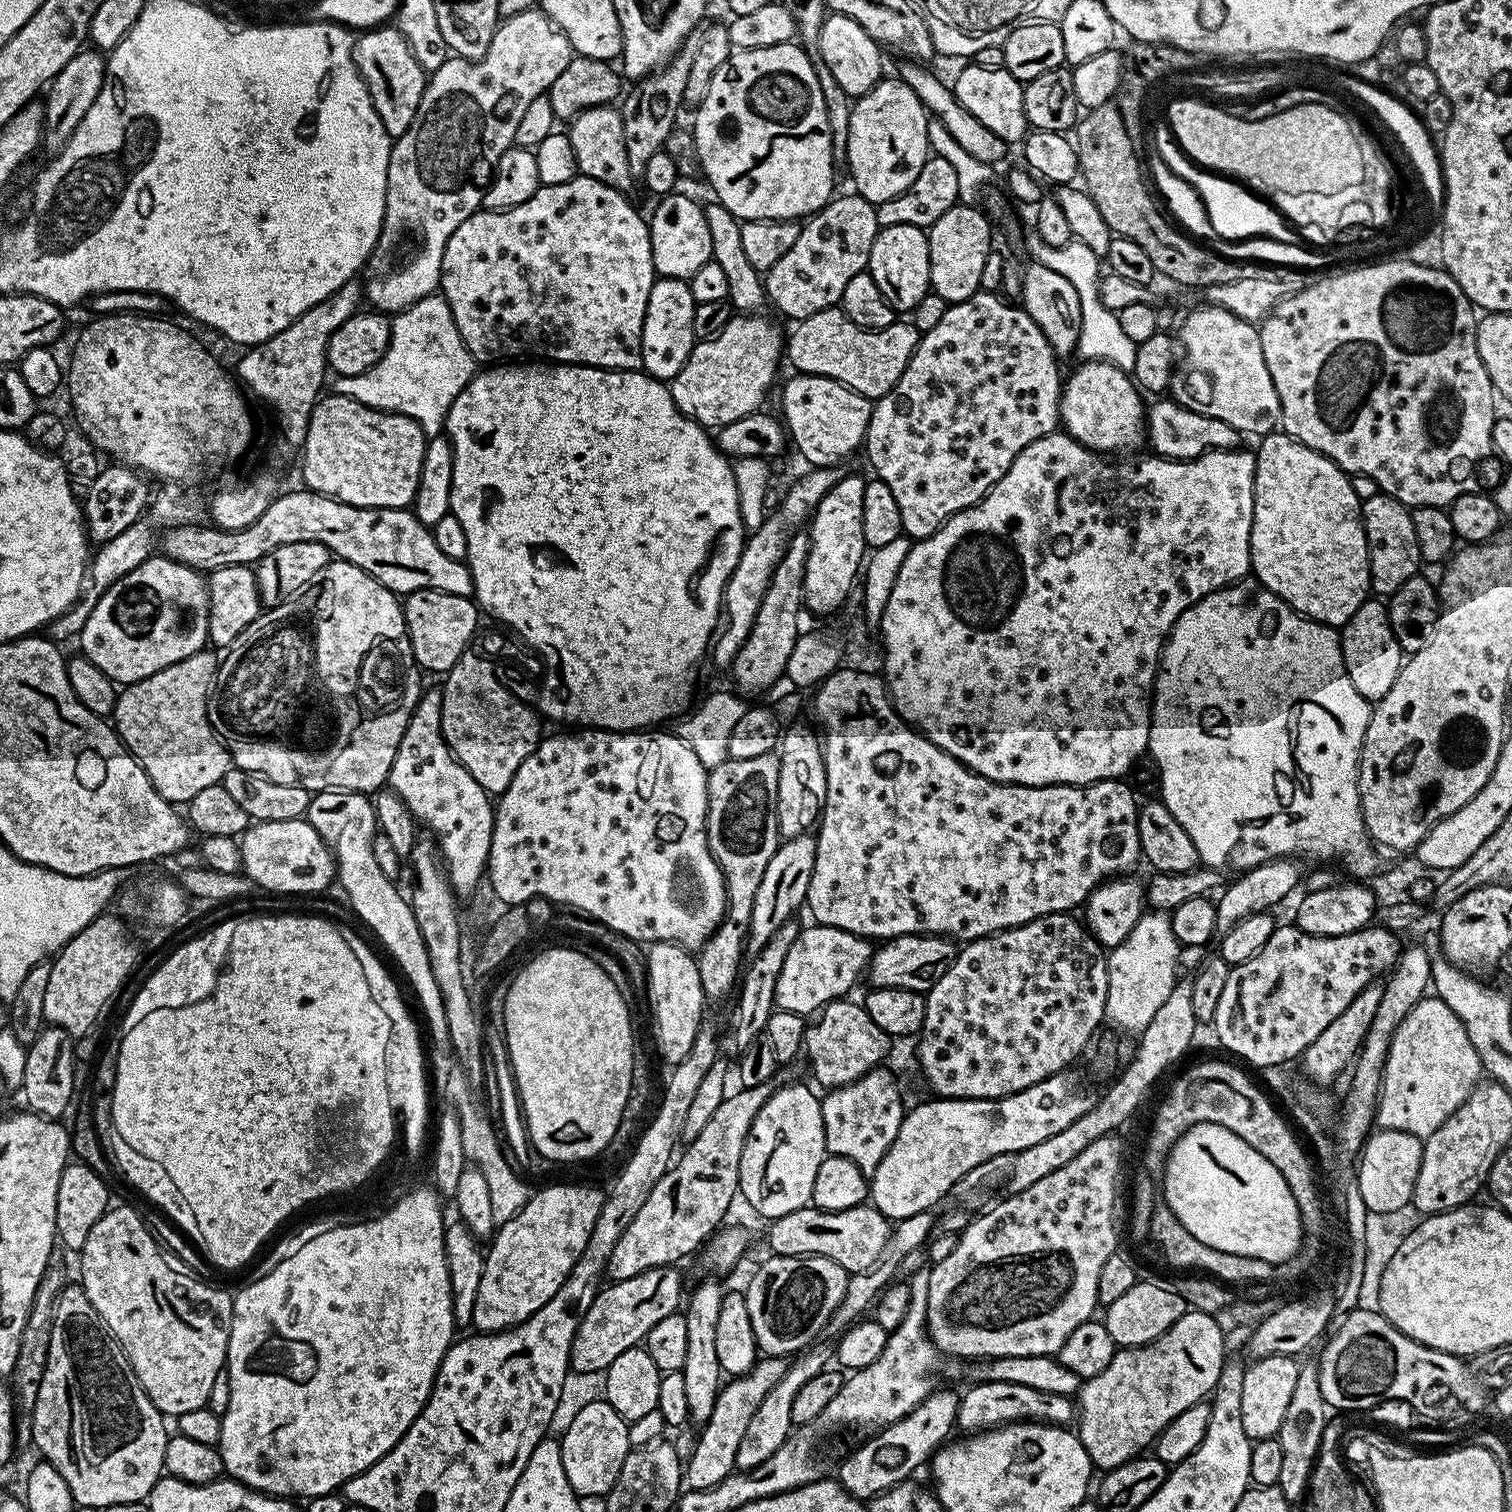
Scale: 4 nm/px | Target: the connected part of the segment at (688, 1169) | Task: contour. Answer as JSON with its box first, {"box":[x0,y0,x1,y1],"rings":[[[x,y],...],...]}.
{"box":[607,1083,774,1281],"rings":[[[771,1083],[753,1088],[741,1087],[740,1092],[725,1095],[722,1106],[714,1110],[710,1122],[702,1129],[698,1138],[687,1141],[688,1149],[679,1153],[678,1159],[669,1167],[667,1174],[650,1190],[650,1198],[642,1205],[642,1210],[634,1217],[634,1222],[626,1226],[626,1234],[618,1238],[618,1246],[608,1259],[607,1275],[613,1281],[634,1278],[634,1274],[642,1274],[651,1268],[666,1268],[679,1265],[683,1256],[688,1256],[692,1251],[699,1249],[725,1223],[724,1215],[732,1204],[732,1199],[737,1199],[740,1191],[740,1163],[742,1150],[746,1146],[746,1138],[750,1134],[750,1126],[762,1110],[762,1106],[772,1096],[774,1091]]]}

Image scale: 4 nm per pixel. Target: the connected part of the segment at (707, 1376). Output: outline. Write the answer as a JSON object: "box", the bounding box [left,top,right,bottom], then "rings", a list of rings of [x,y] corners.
{"box":[682,1280,725,1426],"rings":[[[704,1280],[691,1292],[686,1300],[682,1314],[686,1318],[686,1362],[683,1366],[686,1382],[686,1402],[688,1403],[689,1421],[696,1426],[703,1426],[714,1410],[715,1400],[722,1387],[722,1373],[716,1353],[714,1326],[718,1326],[718,1313],[722,1310],[722,1298],[725,1289],[720,1288],[716,1280]]]}

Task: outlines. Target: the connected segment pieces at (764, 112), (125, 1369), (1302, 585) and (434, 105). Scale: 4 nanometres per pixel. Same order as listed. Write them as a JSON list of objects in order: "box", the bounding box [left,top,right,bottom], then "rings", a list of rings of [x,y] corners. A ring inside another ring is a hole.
[{"box":[694,43,837,220],"rings":[[[799,43],[779,44],[765,48],[741,48],[733,51],[710,81],[710,90],[706,90],[706,98],[695,109],[696,128],[694,137],[697,157],[700,160],[700,170],[703,179],[708,179],[710,187],[716,191],[715,199],[737,220],[794,220],[807,218],[819,212],[833,199],[832,187],[836,184],[837,165],[832,163],[832,135],[830,122],[826,118],[826,102],[822,98],[822,86],[818,86],[818,78],[814,74],[813,57]]]},{"box":[32,1283,170,1510],"rings":[[[69,1283],[58,1298],[56,1308],[52,1312],[52,1333],[50,1334],[50,1358],[46,1362],[46,1374],[42,1374],[42,1387],[38,1389],[38,1397],[32,1414],[32,1444],[38,1448],[41,1456],[47,1463],[55,1466],[62,1478],[65,1479],[67,1486],[70,1487],[73,1503],[78,1506],[86,1505],[93,1510],[106,1510],[110,1505],[141,1503],[147,1499],[152,1492],[154,1485],[163,1477],[165,1452],[168,1445],[170,1434],[166,1432],[166,1420],[163,1413],[160,1413],[142,1386],[136,1380],[134,1370],[128,1361],[128,1355],[120,1348],[120,1343],[112,1337],[104,1320],[94,1310],[94,1302],[86,1298],[86,1290],[81,1288],[79,1283]]]},{"box":[1250,431,1370,626],"rings":[[[1283,431],[1269,432],[1259,441],[1260,448],[1255,449],[1256,473],[1254,474],[1254,514],[1252,515],[1252,529],[1250,530],[1250,554],[1252,555],[1251,571],[1261,580],[1267,591],[1273,592],[1282,602],[1289,604],[1295,612],[1306,616],[1310,620],[1317,620],[1320,624],[1342,626],[1362,606],[1370,596],[1370,570],[1368,569],[1368,543],[1364,533],[1362,519],[1362,502],[1354,494],[1349,473],[1343,472],[1335,462],[1326,458],[1321,452],[1310,450],[1304,444],[1284,435]]]},{"box":[362,7,573,314],"rings":[[[539,7],[527,8],[507,17],[497,27],[490,42],[490,50],[480,60],[464,60],[453,55],[424,86],[424,93],[418,104],[418,114],[410,122],[406,134],[395,137],[388,167],[388,185],[386,186],[386,206],[384,207],[384,225],[382,230],[424,230],[426,228],[426,248],[424,254],[408,266],[398,276],[392,276],[384,282],[370,282],[370,288],[362,288],[373,309],[384,314],[397,314],[412,304],[435,293],[440,287],[442,254],[450,234],[466,222],[466,218],[481,211],[484,203],[484,191],[496,171],[498,158],[508,148],[515,145],[514,133],[518,130],[518,121],[522,113],[530,107],[534,98],[545,95],[551,88],[554,78],[566,70],[573,58],[572,43],[563,30],[553,24],[552,19]]]}]

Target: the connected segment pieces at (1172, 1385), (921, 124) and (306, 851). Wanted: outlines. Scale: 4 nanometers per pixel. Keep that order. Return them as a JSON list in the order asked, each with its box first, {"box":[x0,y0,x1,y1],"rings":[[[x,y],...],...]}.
[{"box":[1078,1310,1226,1470],"rings":[[[1188,1310],[1158,1339],[1137,1348],[1120,1348],[1102,1374],[1094,1374],[1094,1378],[1083,1381],[1078,1393],[1078,1435],[1093,1465],[1097,1469],[1109,1470],[1135,1459],[1138,1454],[1147,1453],[1174,1418],[1203,1401],[1222,1374],[1226,1362],[1224,1342],[1226,1336],[1218,1328],[1214,1316]]]},{"box":[846,78,930,205],"rings":[[[899,78],[881,79],[879,84],[864,96],[859,97],[852,105],[850,114],[850,130],[848,131],[848,159],[846,168],[852,171],[852,180],[856,183],[855,191],[866,197],[871,204],[880,205],[906,190],[914,178],[918,178],[918,170],[928,160],[928,122],[930,113],[924,103]]]},{"box":[239,818,336,892],"rings":[[[306,818],[290,822],[256,822],[239,837],[243,875],[268,892],[320,892],[336,880],[332,851]]]}]

